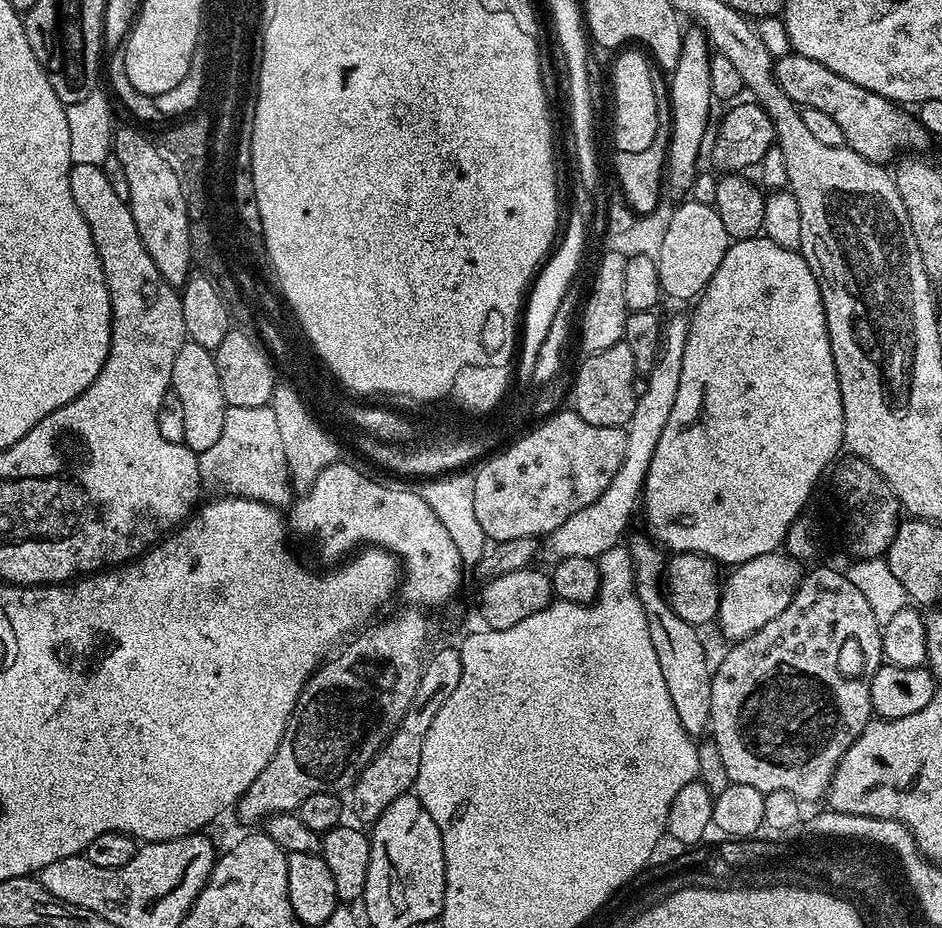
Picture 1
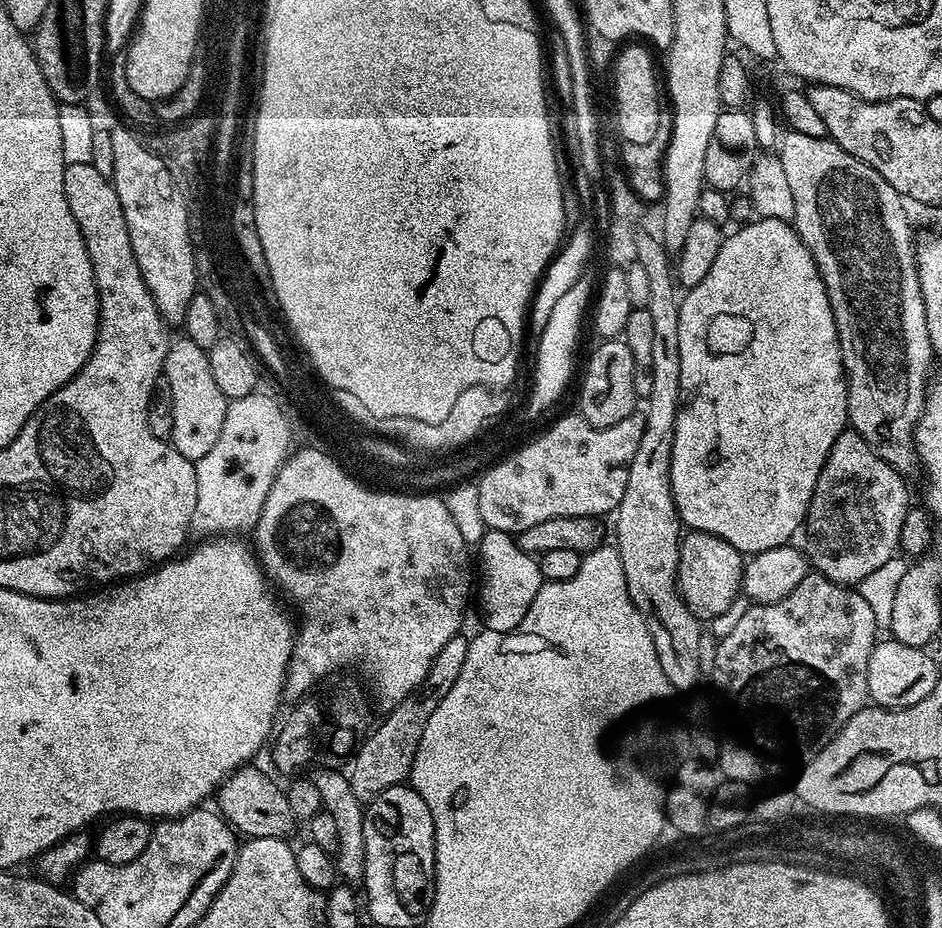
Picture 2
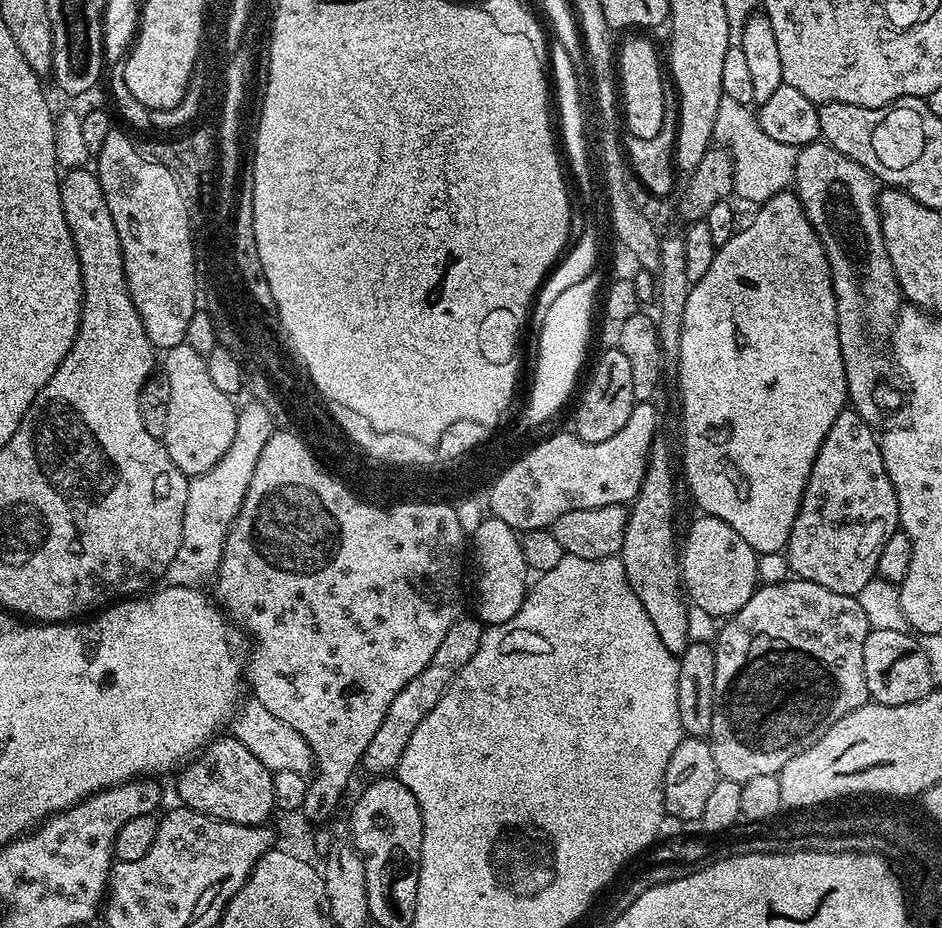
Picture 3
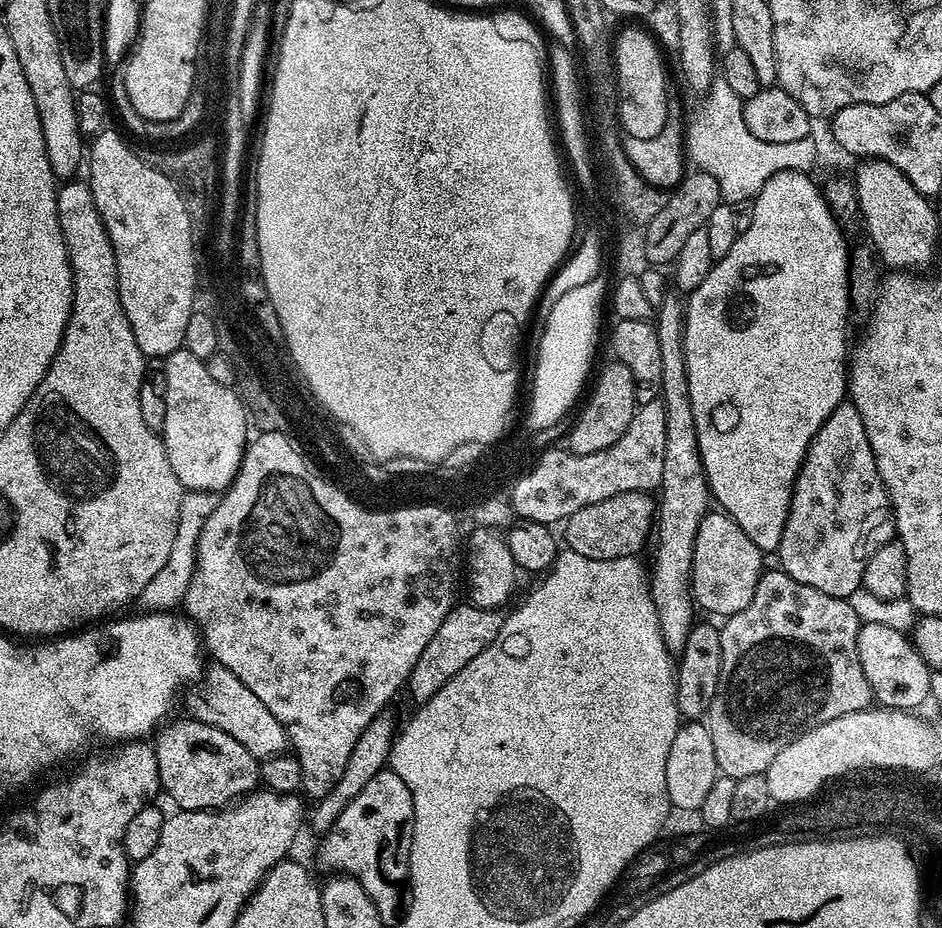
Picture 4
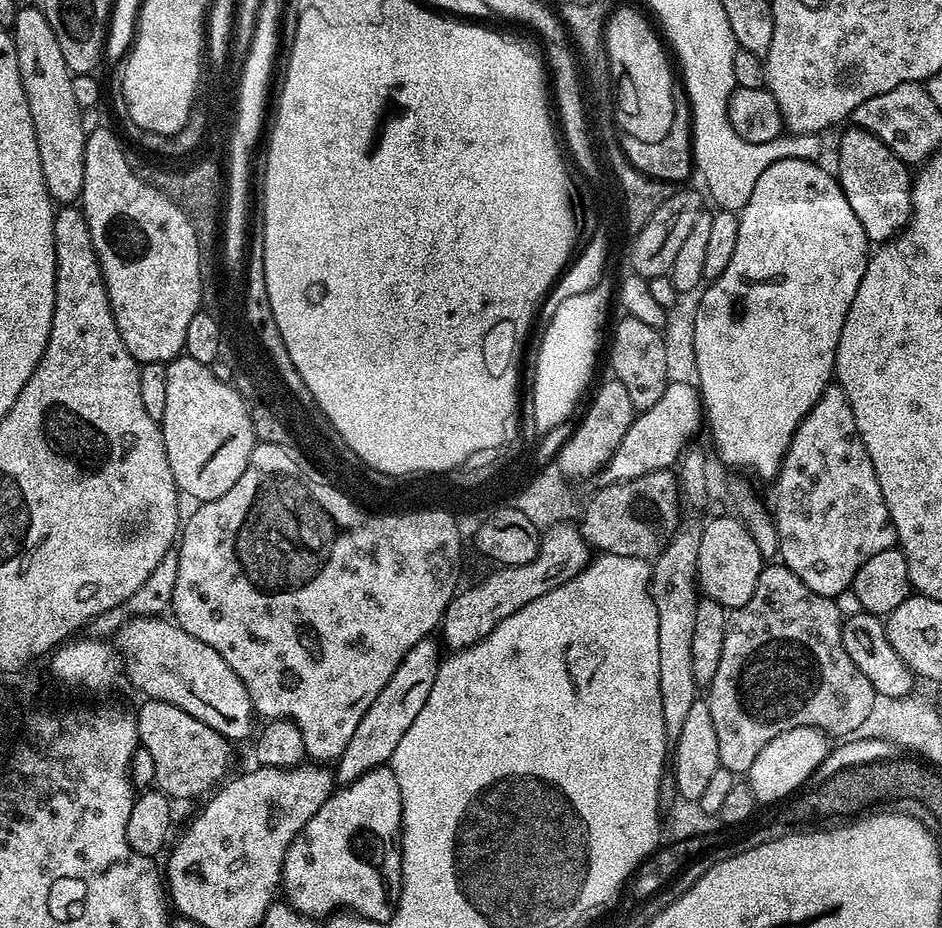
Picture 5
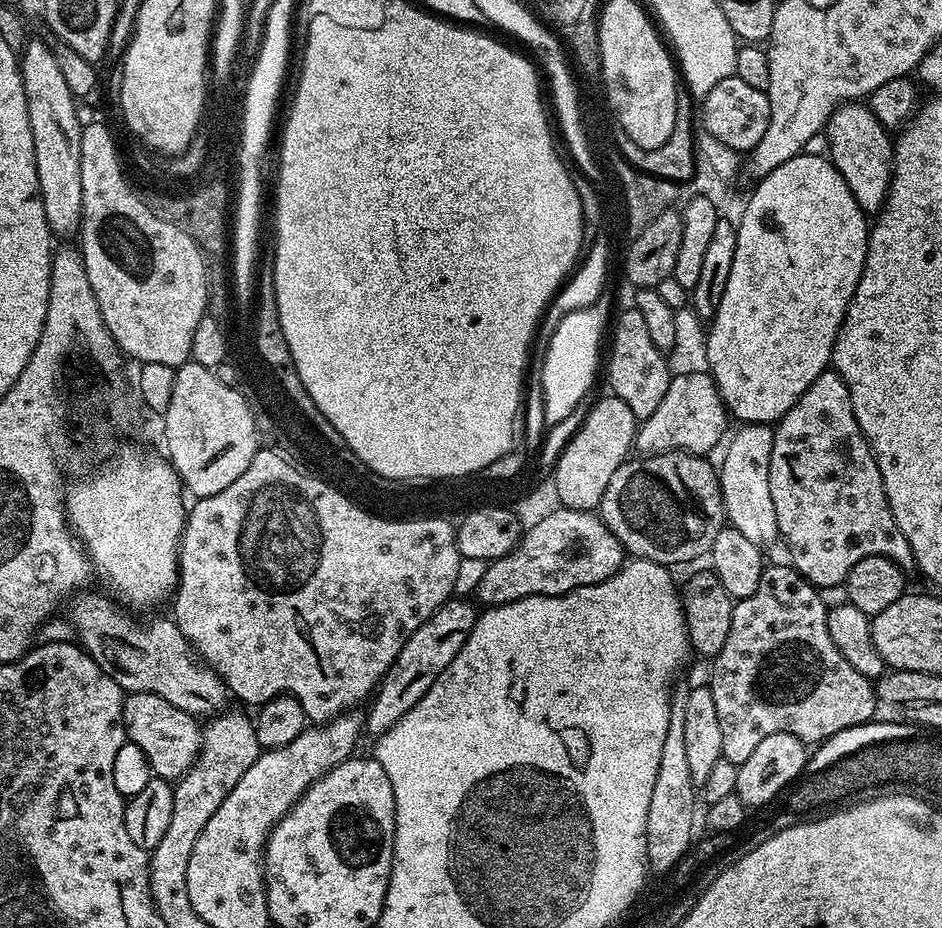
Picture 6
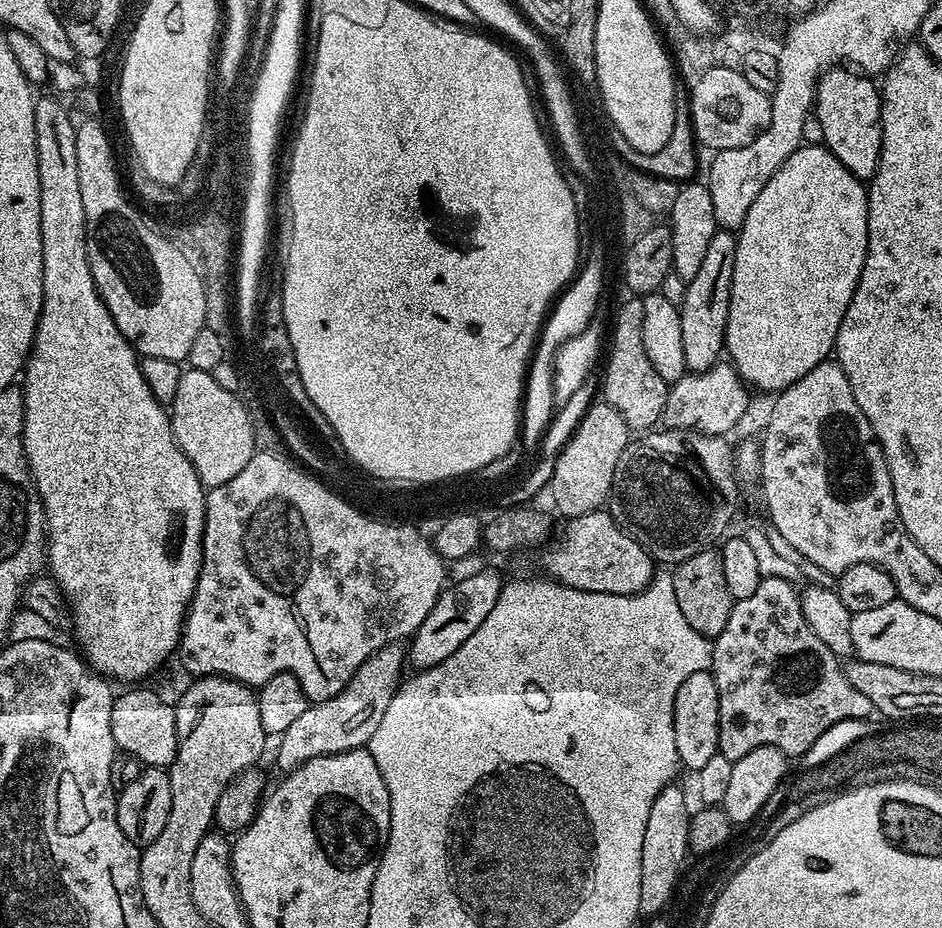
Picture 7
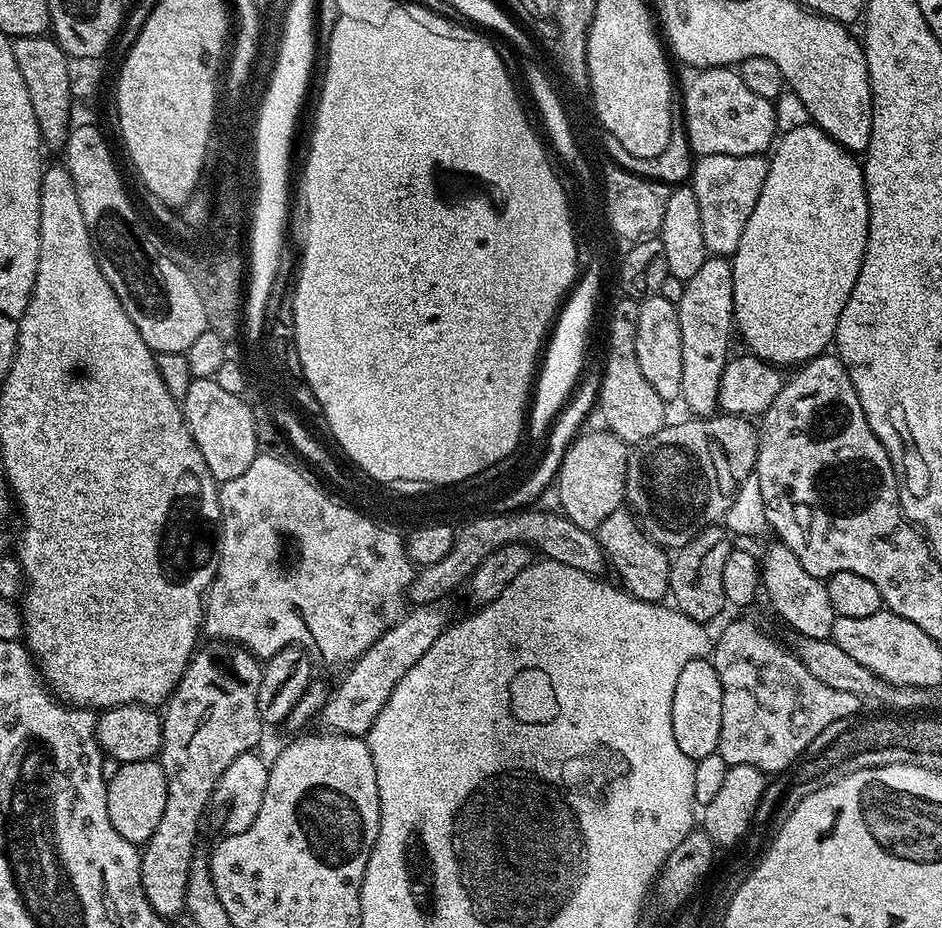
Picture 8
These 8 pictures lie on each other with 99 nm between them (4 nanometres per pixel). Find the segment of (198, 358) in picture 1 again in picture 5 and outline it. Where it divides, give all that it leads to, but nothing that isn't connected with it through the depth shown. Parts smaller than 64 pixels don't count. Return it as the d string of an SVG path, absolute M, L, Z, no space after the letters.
M187 354L177 356L166 365L166 414L162 421L162 431L170 474L174 474L177 489L185 497L193 496L196 502L222 498L222 494L226 494L226 490L230 490L230 486L242 478L242 470L246 470L246 462L250 462L250 454L258 443L247 402L232 384L218 382L209 365L194 362L194 358Z

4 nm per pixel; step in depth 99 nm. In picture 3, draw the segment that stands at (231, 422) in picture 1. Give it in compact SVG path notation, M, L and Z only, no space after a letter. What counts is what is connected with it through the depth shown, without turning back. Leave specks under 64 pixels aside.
M255 400L249 403L237 411L235 438L230 449L209 471L193 477L188 483L182 537L178 551L162 577L169 587L197 587L202 583L200 581L207 575L213 575L219 568L225 534L244 501L258 455L276 430L276 422L269 410Z

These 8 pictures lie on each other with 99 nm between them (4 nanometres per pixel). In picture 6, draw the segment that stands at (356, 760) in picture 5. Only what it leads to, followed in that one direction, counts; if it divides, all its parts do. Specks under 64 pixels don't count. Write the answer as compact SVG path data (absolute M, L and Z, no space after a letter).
M449 598L440 609L434 614L430 614L430 618L426 618L426 622L422 622L422 626L418 626L418 630L414 630L414 634L410 634L410 638L402 646L398 658L394 658L390 670L380 681L367 705L367 707L369 706L366 708L367 735L372 735L372 738L383 736L409 710L418 706L418 702L426 694L426 690L430 690L430 686L434 686L438 674L442 674L442 670L446 670L446 666L450 666L450 662L454 662L458 650L462 650L466 638L472 633L472 628L477 622L478 608L471 599L469 599L470 601L456 599Z

